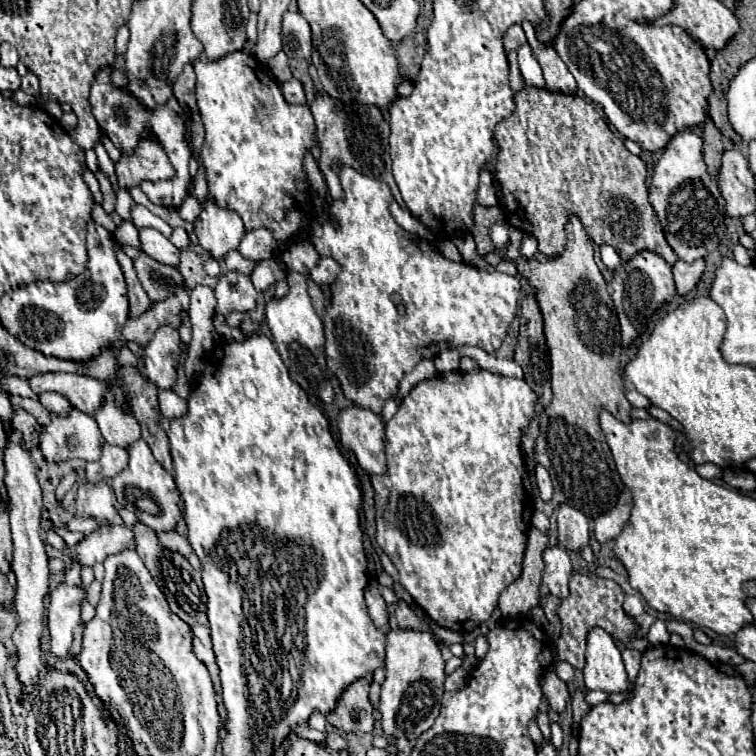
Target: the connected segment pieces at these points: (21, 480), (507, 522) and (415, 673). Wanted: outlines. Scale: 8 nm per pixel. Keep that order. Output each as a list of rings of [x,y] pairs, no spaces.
[[[12,425],[8,427],[6,435],[6,445],[4,445],[4,485],[8,491],[8,497],[12,501],[10,509],[10,527],[12,527],[12,539],[14,539],[14,561],[12,561],[12,571],[16,573],[18,587],[16,587],[16,615],[18,615],[18,625],[12,633],[12,641],[18,649],[18,661],[14,665],[16,677],[22,685],[24,695],[30,695],[36,691],[38,679],[40,679],[40,669],[42,669],[42,649],[40,649],[40,639],[44,631],[44,597],[48,595],[48,555],[44,551],[44,541],[40,537],[40,513],[42,513],[42,489],[36,479],[36,469],[32,465],[30,453],[24,449],[22,433],[14,429]]]
[[[478,369],[478,371],[450,371],[450,373],[438,373],[432,379],[420,381],[412,387],[408,397],[404,397],[398,413],[386,423],[386,457],[388,457],[388,473],[386,475],[372,475],[372,485],[376,491],[374,503],[376,503],[376,541],[386,551],[390,561],[400,573],[402,587],[412,595],[418,607],[426,611],[426,615],[438,623],[440,627],[468,633],[476,629],[480,623],[488,621],[492,617],[492,611],[498,605],[500,593],[514,583],[522,575],[522,557],[528,541],[528,529],[530,519],[534,513],[532,495],[530,495],[530,483],[528,483],[528,469],[520,451],[524,429],[530,425],[534,417],[534,407],[538,403],[538,393],[524,381],[524,379],[512,379],[504,375],[494,375],[490,371]]]
[[[388,631],[386,637],[386,679],[382,683],[382,693],[380,693],[380,703],[378,711],[382,715],[382,731],[390,737],[406,737],[410,743],[416,741],[426,729],[434,725],[434,719],[438,717],[440,711],[440,697],[444,695],[444,657],[442,651],[428,631]]]

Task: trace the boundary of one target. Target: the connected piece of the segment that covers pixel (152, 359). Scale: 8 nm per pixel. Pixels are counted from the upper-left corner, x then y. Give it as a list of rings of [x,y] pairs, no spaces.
[[[160,327],[154,339],[144,347],[144,375],[158,385],[170,389],[176,383],[176,367],[180,359],[180,337],[172,327]]]

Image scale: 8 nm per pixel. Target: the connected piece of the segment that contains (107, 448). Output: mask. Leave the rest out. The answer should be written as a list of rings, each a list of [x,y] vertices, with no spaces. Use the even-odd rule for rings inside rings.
[[[104,443],[102,457],[98,461],[86,465],[86,479],[88,481],[110,479],[116,473],[120,473],[126,465],[128,465],[128,451],[124,447],[114,447],[114,445]]]

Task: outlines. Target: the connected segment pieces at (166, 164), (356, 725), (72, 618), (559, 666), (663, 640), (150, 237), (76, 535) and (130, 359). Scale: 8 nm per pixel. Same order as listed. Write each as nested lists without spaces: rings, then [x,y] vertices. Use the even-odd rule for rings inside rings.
[[[152,137],[140,139],[130,155],[120,153],[120,159],[114,163],[114,167],[118,185],[122,189],[136,187],[142,181],[166,181],[176,173],[164,147]]]
[[[354,681],[340,697],[326,721],[344,733],[370,733],[374,729],[374,705],[368,699],[368,683]]]
[[[58,585],[50,593],[48,605],[48,631],[50,631],[50,655],[58,661],[70,655],[72,633],[82,623],[80,605],[86,599],[82,587]]]
[[[556,661],[556,673],[558,673],[558,677],[562,679],[562,681],[572,681],[572,677],[574,677],[574,667],[570,665],[570,663],[566,663],[566,661]]]
[[[656,619],[656,623],[650,627],[646,639],[652,643],[652,645],[668,645],[668,639],[670,639],[670,633],[666,629],[666,623],[662,619]]]
[[[140,229],[140,241],[142,241],[142,251],[152,259],[166,265],[180,263],[180,249],[156,229]]]
[[[56,527],[53,529],[58,535],[60,535],[68,547],[73,548],[78,544],[86,535],[79,532],[71,532],[63,527]]]
[[[122,347],[122,349],[118,351],[118,355],[116,355],[116,365],[130,367],[130,365],[136,365],[136,363],[138,363],[138,359],[136,359],[136,355],[134,355],[128,347]]]

